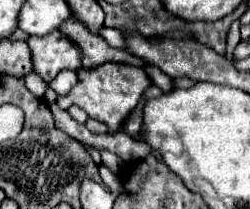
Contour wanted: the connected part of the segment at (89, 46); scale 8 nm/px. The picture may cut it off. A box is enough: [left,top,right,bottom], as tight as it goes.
[61,19,149,69]

